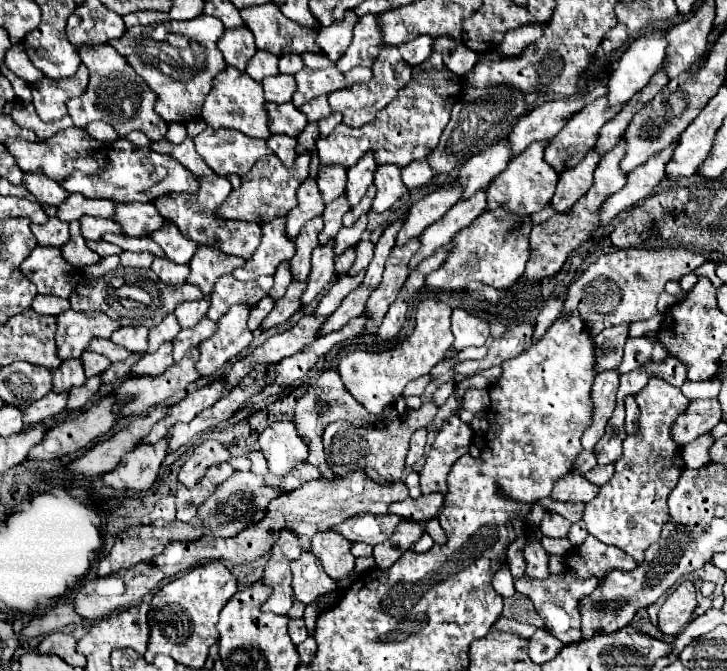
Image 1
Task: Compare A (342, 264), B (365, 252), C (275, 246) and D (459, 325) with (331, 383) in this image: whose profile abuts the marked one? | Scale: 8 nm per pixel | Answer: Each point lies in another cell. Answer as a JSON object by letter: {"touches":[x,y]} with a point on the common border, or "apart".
{"A":"apart","B":"apart","C":"apart","D":"apart"}

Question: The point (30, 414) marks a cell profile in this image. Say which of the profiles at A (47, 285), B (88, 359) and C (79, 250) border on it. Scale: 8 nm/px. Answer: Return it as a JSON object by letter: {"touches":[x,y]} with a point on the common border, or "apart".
{"A":"apart","B":"apart","C":"apart"}

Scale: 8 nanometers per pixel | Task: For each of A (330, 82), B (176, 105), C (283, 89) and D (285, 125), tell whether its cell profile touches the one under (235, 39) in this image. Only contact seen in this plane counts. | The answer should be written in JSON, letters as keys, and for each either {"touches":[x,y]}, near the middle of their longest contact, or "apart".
{"A":"apart","B":{"touches":[219,48]},"C":"apart","D":"apart"}

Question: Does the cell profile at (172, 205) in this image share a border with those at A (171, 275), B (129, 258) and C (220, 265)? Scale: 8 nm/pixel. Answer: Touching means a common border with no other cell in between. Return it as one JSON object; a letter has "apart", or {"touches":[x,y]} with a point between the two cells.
{"A":"apart","B":"apart","C":{"touches":[224,253]}}

